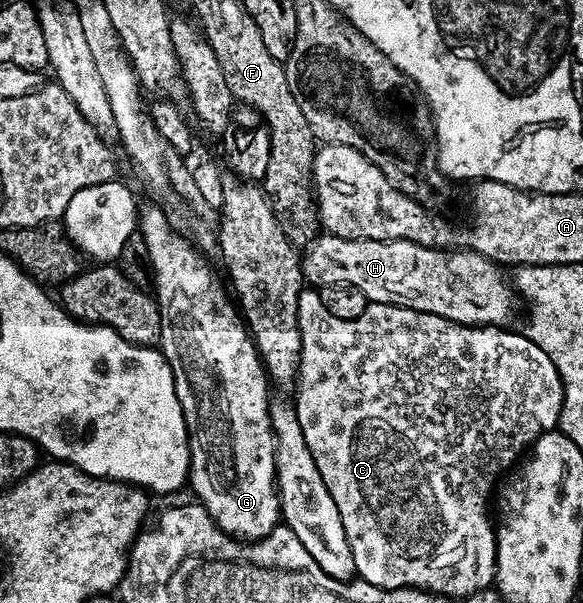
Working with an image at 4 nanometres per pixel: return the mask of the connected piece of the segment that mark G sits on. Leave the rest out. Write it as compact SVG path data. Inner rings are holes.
M151 206L147 211L142 211L141 214L141 232L145 236L145 244L149 244L149 258L153 260L153 268L155 269L155 277L153 279L153 294L157 299L159 304L159 311L161 312L161 336L159 337L158 345L161 347L161 353L163 355L163 359L167 361L169 364L169 368L173 372L173 380L175 381L175 391L177 392L177 400L181 404L181 408L183 409L183 415L185 416L185 424L187 425L187 443L189 444L189 448L191 449L191 472L189 475L189 486L190 489L195 489L195 494L197 497L198 505L201 505L206 508L209 512L209 516L211 519L217 523L219 527L222 528L227 534L231 535L232 538L236 540L258 540L260 538L264 538L267 534L271 533L272 530L275 529L276 526L280 525L281 515L279 513L279 496L277 493L277 487L275 485L275 432L271 428L271 402L269 401L269 397L267 398L267 386L269 387L269 380L265 375L265 371L263 369L262 363L259 361L258 351L255 349L255 343L252 342L251 337L249 335L249 331L240 315L236 312L236 309L230 306L227 303L227 294L228 291L225 289L223 291L223 286L221 283L215 279L215 274L211 271L211 266L206 262L204 255L200 253L198 249L194 245L191 246L186 242L185 239L182 238L181 235L175 234L174 230L171 228L171 222L167 219L166 214L158 210L157 207Z

